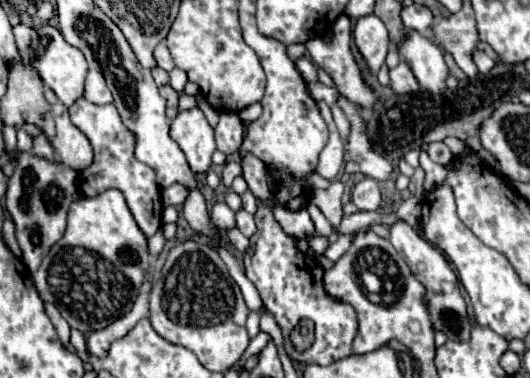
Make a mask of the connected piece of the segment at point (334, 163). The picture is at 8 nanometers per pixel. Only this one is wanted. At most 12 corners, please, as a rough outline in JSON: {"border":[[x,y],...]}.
{"border":[[320,102],[330,142],[320,152],[318,174],[336,180],[344,166],[342,140],[332,112]]}

